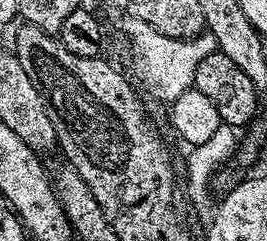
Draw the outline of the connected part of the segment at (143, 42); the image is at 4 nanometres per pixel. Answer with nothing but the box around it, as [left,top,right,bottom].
[126,19,212,104]

